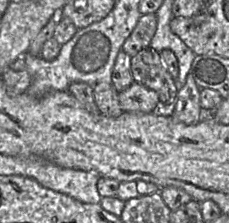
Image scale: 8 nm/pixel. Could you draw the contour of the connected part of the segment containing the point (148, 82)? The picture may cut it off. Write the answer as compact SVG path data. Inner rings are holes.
M144 48L131 58L133 81L155 91L159 96L160 108L173 106L181 88L165 68L160 53Z

